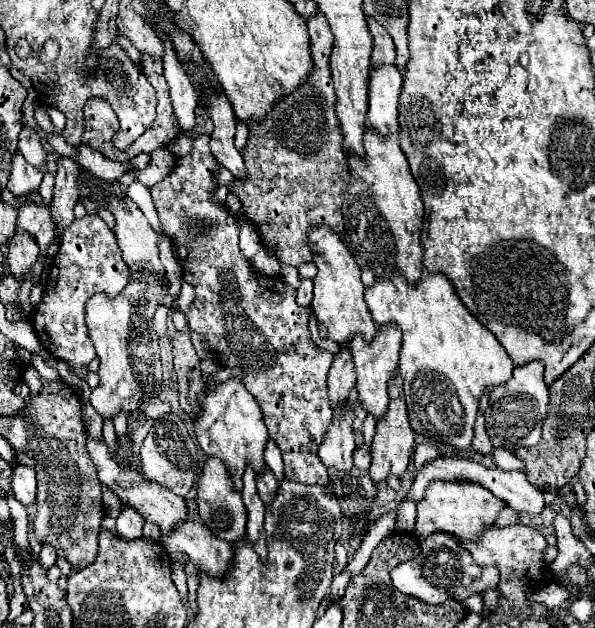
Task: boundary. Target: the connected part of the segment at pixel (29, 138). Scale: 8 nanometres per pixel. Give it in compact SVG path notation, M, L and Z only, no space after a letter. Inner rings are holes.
M24 126L24 128L22 128L20 138L18 138L18 150L20 150L22 156L24 156L28 162L32 162L36 168L44 168L48 154L44 152L44 148L42 148L42 144L40 144L40 138L38 138L38 134L36 134L34 128L30 128L30 126Z

